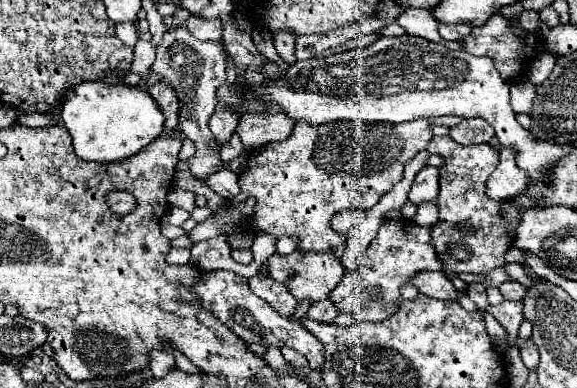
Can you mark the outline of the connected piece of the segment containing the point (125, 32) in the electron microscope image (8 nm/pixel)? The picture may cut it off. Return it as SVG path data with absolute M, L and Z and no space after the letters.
M115 24L115 32L117 32L117 38L119 38L119 40L121 40L125 46L129 46L129 48L133 48L133 46L139 42L139 36L137 36L135 26Z

